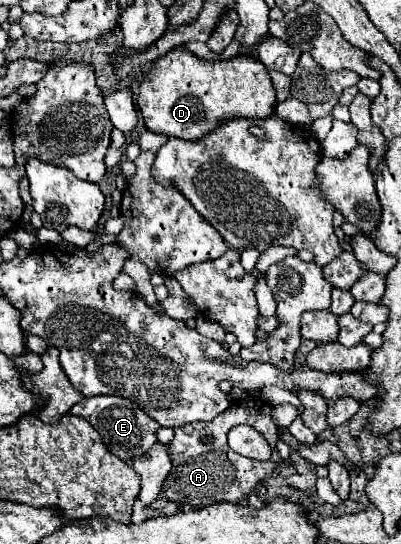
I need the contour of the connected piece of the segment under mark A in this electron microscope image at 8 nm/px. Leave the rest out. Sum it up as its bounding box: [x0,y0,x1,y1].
[165,398,281,506]

